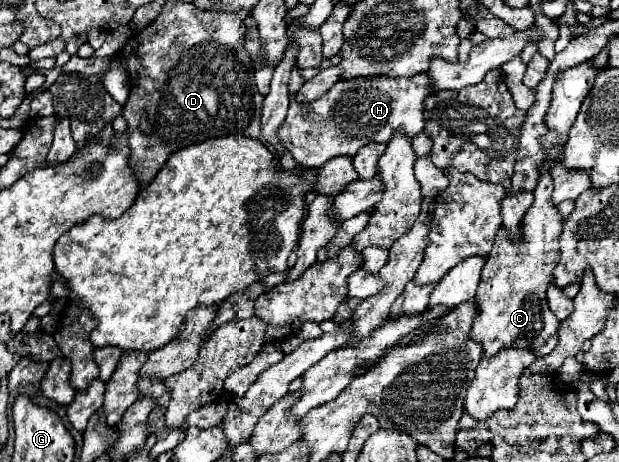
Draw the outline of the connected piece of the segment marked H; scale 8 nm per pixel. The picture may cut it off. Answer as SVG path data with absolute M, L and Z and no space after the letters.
M292 69L292 77L288 81L290 109L284 125L278 129L278 137L292 153L294 161L304 167L320 167L338 155L354 155L370 141L388 143L392 133L400 127L404 127L408 135L420 133L424 129L424 97L434 93L426 73L408 79L354 77L336 83L326 95L312 103L298 103L294 95L302 83L304 79L300 69Z

